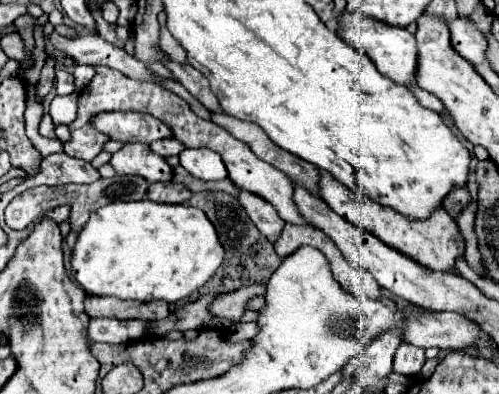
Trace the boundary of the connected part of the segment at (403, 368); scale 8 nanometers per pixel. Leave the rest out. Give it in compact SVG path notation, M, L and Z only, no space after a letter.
M402 341L394 353L394 371L402 375L418 375L424 361L426 357L424 357L422 347L414 347Z

